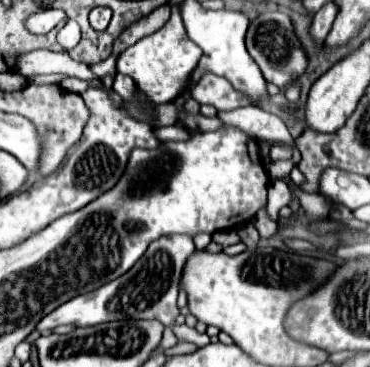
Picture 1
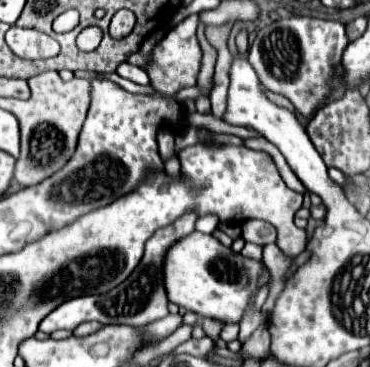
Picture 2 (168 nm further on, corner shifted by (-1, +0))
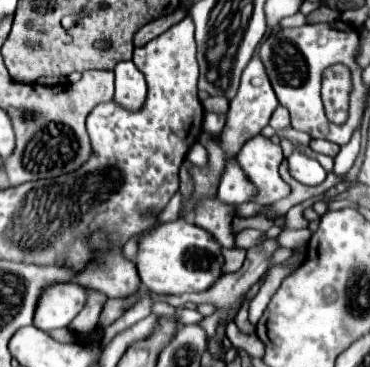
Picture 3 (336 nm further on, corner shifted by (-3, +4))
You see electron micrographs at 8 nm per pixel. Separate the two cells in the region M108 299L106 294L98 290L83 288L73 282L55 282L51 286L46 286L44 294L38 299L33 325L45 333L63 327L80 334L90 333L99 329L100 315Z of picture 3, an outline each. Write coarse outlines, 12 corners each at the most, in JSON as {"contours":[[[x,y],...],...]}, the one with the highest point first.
{"contours":[[[46,286],[33,325],[45,333],[67,328],[83,309],[85,288]],[[85,288],[83,309],[68,324],[80,334],[99,329],[106,294]]]}

